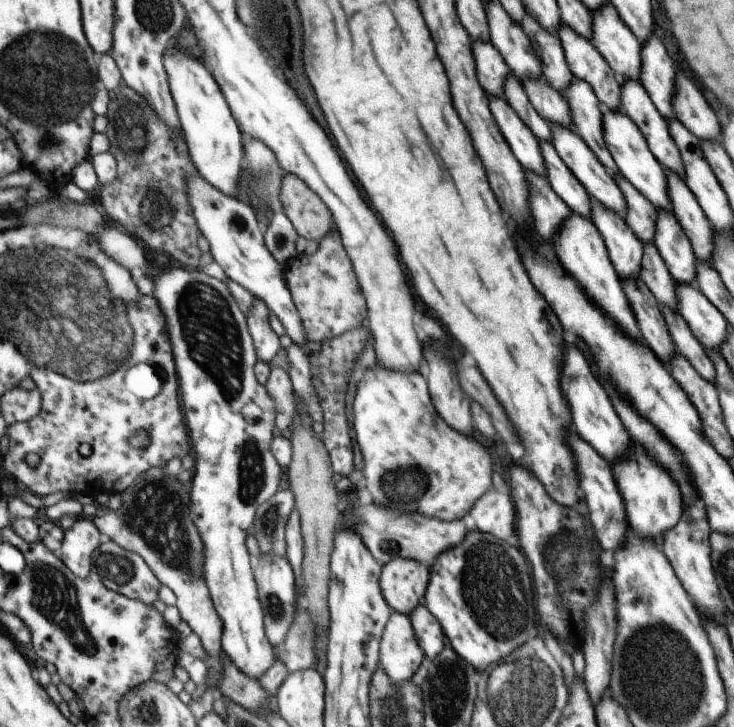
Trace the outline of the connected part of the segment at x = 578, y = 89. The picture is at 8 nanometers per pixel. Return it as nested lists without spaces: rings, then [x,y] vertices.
[[[571,77],[562,94],[570,108],[571,129],[591,149],[609,176],[615,173],[619,175],[603,140],[602,107],[589,83],[577,77]]]

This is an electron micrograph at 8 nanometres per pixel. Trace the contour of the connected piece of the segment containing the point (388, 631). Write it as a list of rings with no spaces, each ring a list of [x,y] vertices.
[[[394,611],[384,626],[378,648],[379,669],[387,674],[391,684],[410,680],[425,658],[417,642],[410,618]]]

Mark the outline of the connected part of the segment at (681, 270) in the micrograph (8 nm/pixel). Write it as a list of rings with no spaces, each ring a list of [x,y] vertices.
[[[656,210],[652,243],[673,280],[693,283],[697,258],[672,211]]]

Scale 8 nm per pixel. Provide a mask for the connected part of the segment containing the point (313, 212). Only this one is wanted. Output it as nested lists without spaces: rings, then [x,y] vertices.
[[[289,173],[282,176],[279,198],[281,212],[289,219],[298,236],[319,241],[330,232],[333,225],[330,209],[302,179]]]

